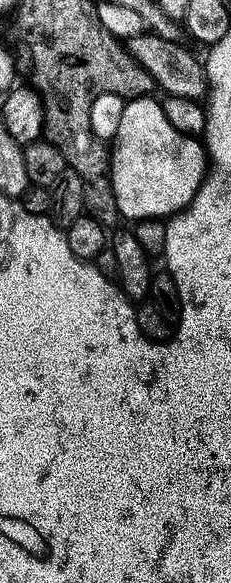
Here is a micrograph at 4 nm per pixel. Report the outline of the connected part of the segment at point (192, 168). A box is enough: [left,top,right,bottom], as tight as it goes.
[110,98,210,224]

